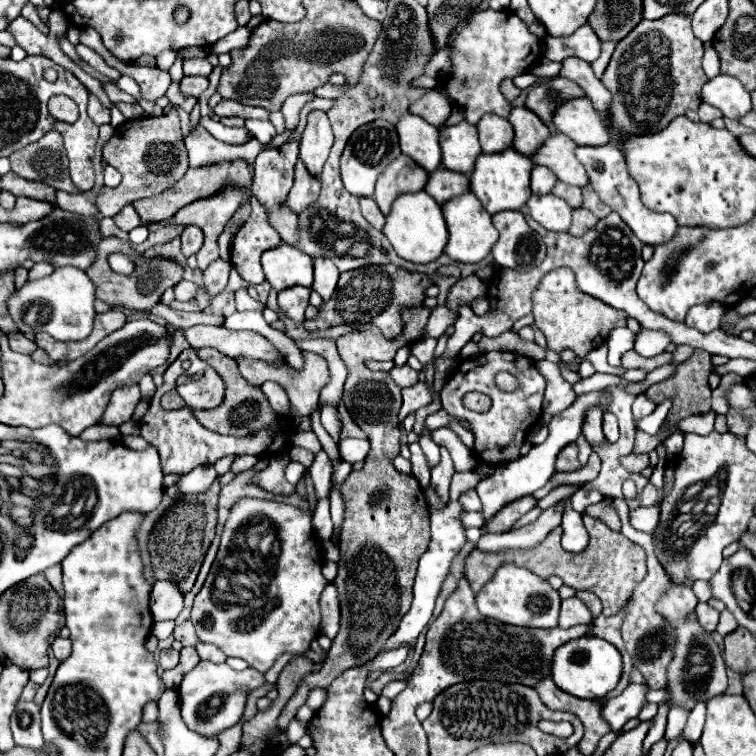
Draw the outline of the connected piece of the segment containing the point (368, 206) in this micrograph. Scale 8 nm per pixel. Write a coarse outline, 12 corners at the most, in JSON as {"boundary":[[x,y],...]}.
{"boundary":[[360,197],[362,215],[374,229],[384,227],[386,217],[370,197]]}

